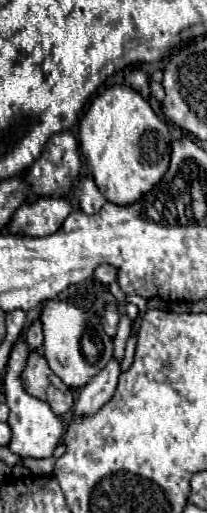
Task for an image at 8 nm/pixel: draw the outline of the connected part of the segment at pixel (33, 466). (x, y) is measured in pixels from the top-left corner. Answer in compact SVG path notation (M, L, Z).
M50 456L50 458L42 458L42 460L26 458L24 462L26 462L26 466L32 470L32 474L38 474L38 476L50 476L52 470L54 470L56 458L54 458L54 456Z

